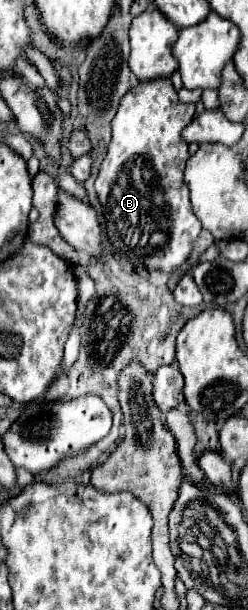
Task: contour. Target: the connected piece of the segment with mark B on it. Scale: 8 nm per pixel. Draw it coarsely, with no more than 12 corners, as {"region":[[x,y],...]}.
{"region":[[142,81],[96,193],[126,267],[172,273],[202,231],[182,129],[196,105]]}

